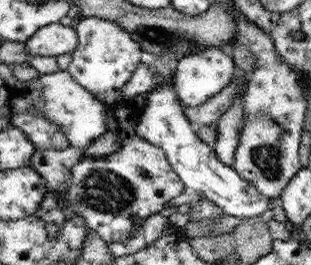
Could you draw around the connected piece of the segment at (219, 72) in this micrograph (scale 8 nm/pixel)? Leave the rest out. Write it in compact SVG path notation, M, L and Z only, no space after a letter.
M204 46L198 53L186 55L178 60L176 68L172 87L180 103L187 107L206 104L212 96L223 92L235 80L234 59L228 50L225 51L220 46Z

